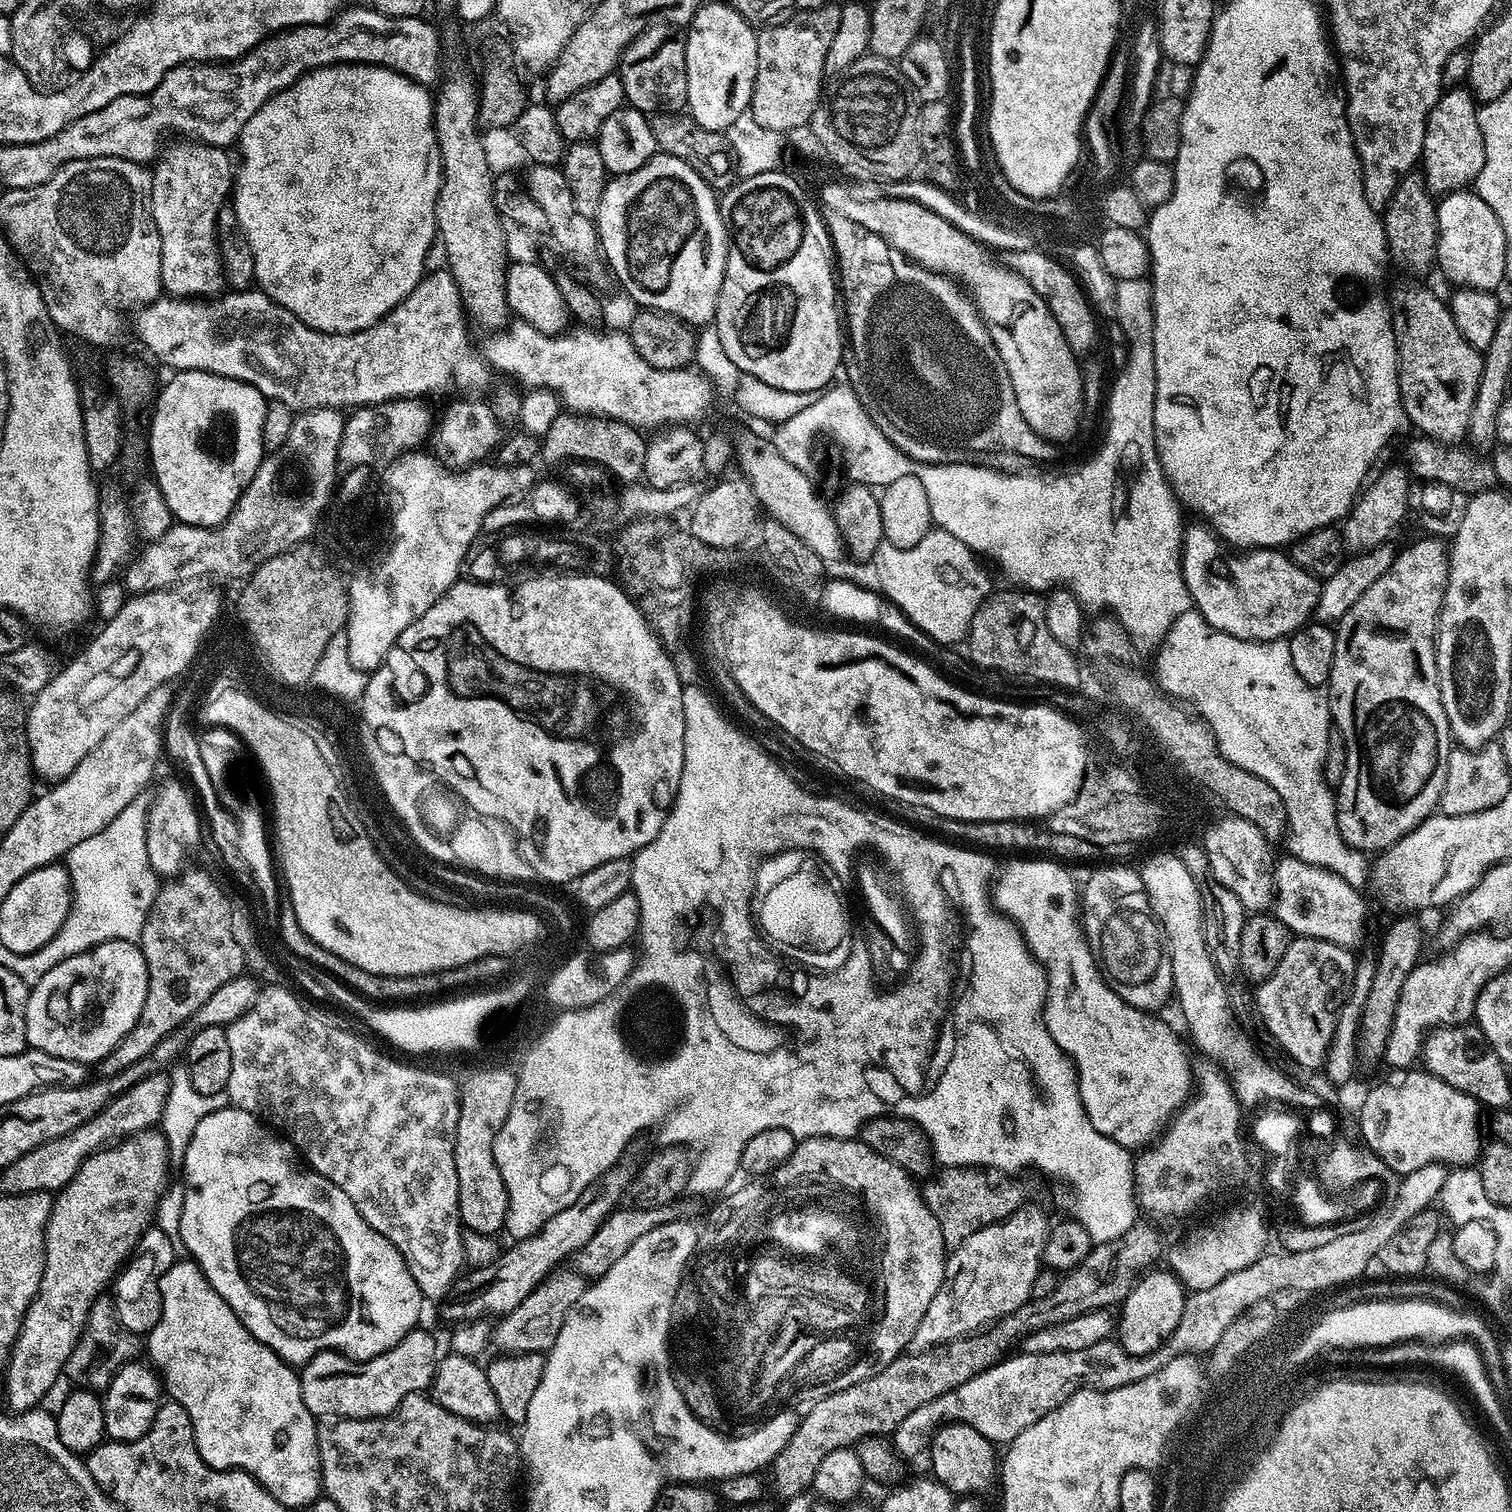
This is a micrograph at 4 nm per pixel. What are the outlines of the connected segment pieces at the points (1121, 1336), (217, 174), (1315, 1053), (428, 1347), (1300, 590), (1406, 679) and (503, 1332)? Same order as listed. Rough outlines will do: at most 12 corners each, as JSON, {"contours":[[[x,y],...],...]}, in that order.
{"contours":[[[1145,1272],[1118,1308],[1131,1356],[1161,1348],[1182,1318],[1185,1287]],[[213,144],[155,157],[152,217],[162,288],[212,298],[225,287],[218,210],[234,164]],[[1293,939],[1255,989],[1270,1034],[1324,1063],[1357,957]],[[413,1328],[369,1360],[319,1352],[299,1373],[317,1418],[389,1416],[431,1389],[436,1340]],[[1182,532],[1184,581],[1214,630],[1283,640],[1322,587],[1280,550],[1220,556]],[[1416,540],[1335,625],[1336,817],[1365,854],[1437,811],[1454,741]],[[549,1272],[499,1317],[504,1354],[547,1353],[582,1298],[584,1275]]]}

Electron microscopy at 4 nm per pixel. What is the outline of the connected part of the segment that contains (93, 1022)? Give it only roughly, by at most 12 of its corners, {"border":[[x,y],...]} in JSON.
{"border":[[102,942],[31,985],[26,1038],[95,1065],[146,1002],[139,943]]}

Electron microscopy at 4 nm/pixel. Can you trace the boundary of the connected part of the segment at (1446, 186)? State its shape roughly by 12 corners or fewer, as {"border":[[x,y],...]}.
{"border":[[1445,91],[1426,122],[1428,191],[1467,189],[1486,162],[1477,101]]}

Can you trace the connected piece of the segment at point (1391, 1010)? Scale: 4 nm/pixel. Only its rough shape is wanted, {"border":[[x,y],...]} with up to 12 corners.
{"border":[[1412,918],[1384,932],[1356,1030],[1356,1059],[1380,1064],[1402,985],[1421,963]]}

